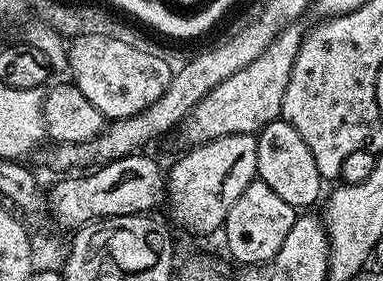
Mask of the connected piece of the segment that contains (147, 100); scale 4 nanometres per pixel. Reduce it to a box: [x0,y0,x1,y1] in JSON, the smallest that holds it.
[68,35,172,120]

